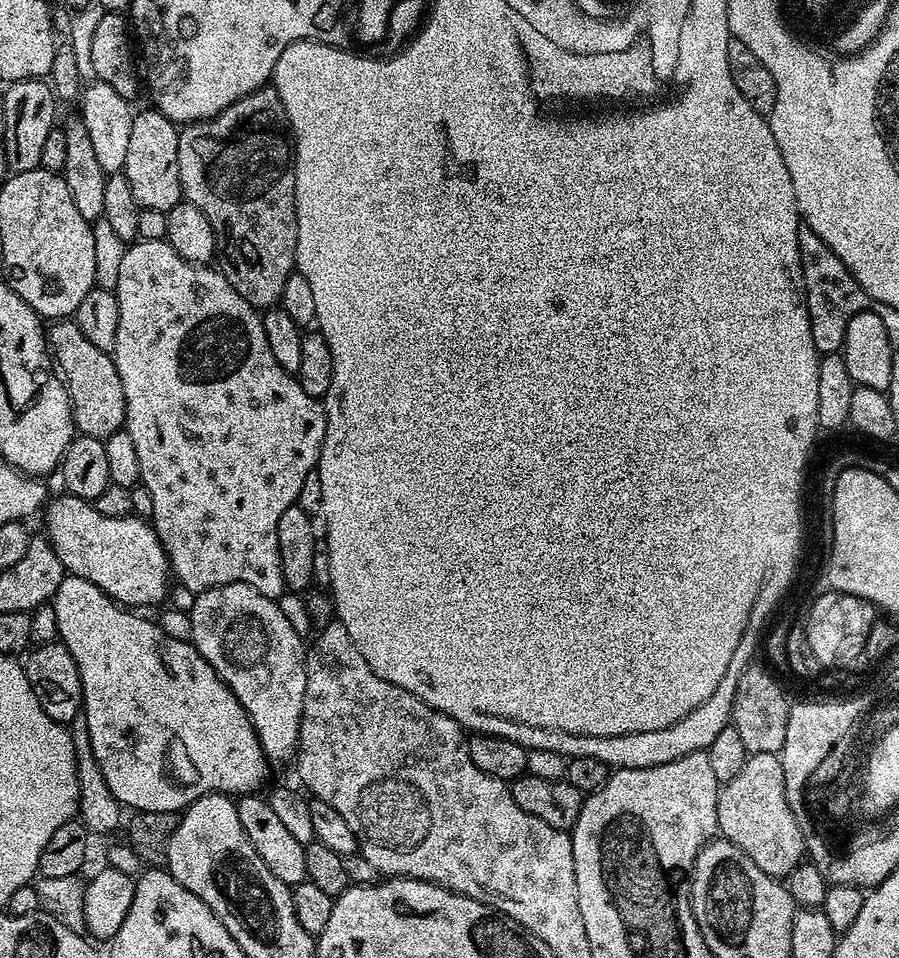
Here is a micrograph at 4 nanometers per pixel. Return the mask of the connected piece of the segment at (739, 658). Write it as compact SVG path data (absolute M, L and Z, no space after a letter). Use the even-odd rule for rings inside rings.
M749 630L742 634L742 638L738 642L738 647L734 649L734 655L730 657L730 666L726 666L726 674L722 674L722 682L718 682L718 690L714 690L714 694L710 694L710 698L706 698L706 702L702 702L702 706L698 706L692 711L691 716L694 717L694 732L686 732L686 718L680 719L678 722L680 728L672 725L672 734L654 734L654 730L642 730L642 734L618 734L610 738L602 738L598 734L593 734L592 744L600 744L600 748L596 748L596 752L588 752L588 758L594 758L597 762L602 762L609 770L625 768L626 770L646 770L650 766L666 766L666 762L674 762L674 758L678 758L676 754L686 750L686 754L694 754L695 752L707 752L710 742L714 742L714 738L718 738L718 733L730 727L732 722L732 711L734 710L734 693L738 691L738 678L742 678L742 674L747 670L749 664L757 659L756 647L758 649L762 644L762 636ZM670 738L672 742L678 742L680 748L670 748Z

